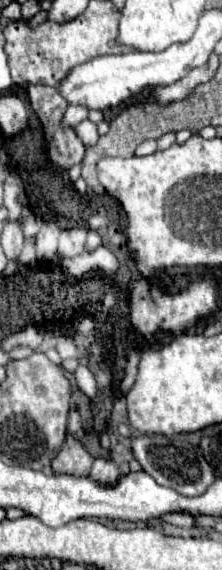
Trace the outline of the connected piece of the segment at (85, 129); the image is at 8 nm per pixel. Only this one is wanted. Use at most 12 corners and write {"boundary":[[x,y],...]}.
{"boundary":[[88,118],[76,126],[78,138],[84,146],[98,142],[96,124]]}

